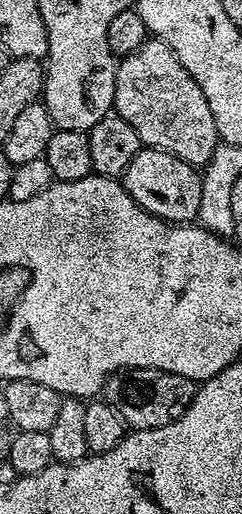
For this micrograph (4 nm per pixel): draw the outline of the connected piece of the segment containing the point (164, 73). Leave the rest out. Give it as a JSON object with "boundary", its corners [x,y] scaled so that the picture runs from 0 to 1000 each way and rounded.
{"boundary":[[[599,74],[570,95],[483,119],[467,202],[475,220],[570,257],[599,286],[702,296],[789,323],[855,323],[909,276],[884,218],[868,218],[835,171],[661,74]]]}

